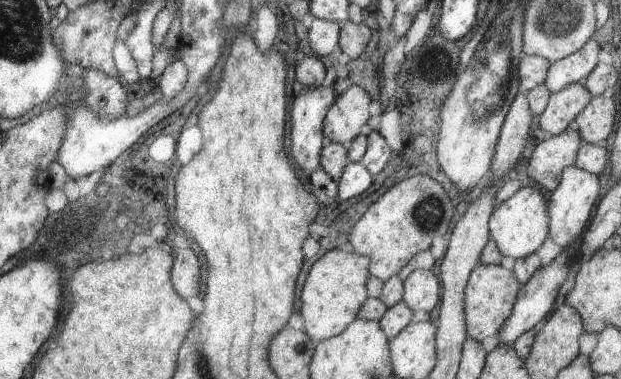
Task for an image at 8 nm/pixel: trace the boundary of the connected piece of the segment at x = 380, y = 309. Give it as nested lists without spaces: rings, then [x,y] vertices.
[[[330,251],[314,263],[308,281],[302,289],[302,317],[306,321],[306,333],[320,345],[328,339],[342,335],[354,321],[378,321],[390,311],[382,299],[370,299],[370,257],[362,257],[346,251]]]

